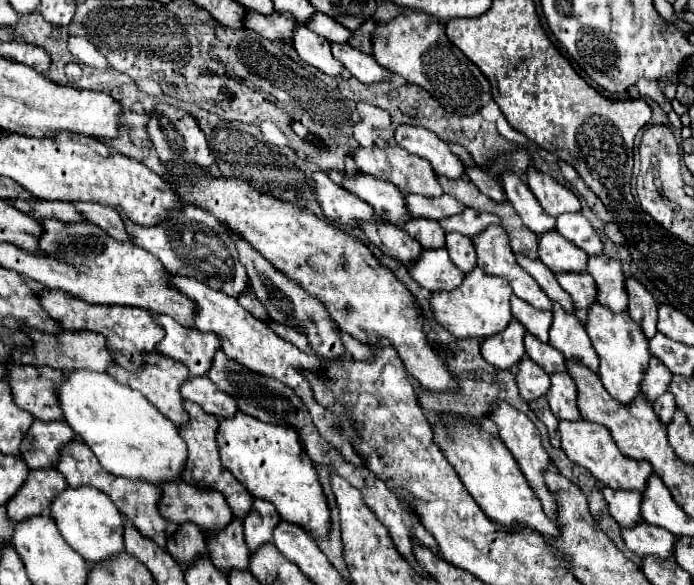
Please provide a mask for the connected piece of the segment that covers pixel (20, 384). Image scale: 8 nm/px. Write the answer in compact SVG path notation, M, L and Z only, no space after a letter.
M12 364L12 372L8 372L8 380L12 386L14 402L28 410L34 418L52 422L64 420L58 390L64 382L66 372L52 370L48 366L34 368L24 364Z

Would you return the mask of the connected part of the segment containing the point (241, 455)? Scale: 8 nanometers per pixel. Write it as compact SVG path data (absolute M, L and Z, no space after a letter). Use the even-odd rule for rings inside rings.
M238 412L232 420L220 420L218 432L222 464L258 500L272 502L282 520L298 524L312 538L326 538L332 526L328 500L318 482L316 468L304 452L292 426L268 424Z

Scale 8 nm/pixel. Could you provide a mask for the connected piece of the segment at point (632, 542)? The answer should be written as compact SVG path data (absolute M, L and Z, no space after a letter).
M638 524L632 530L622 528L622 536L626 542L626 548L638 554L640 558L656 556L662 560L672 560L676 536L670 532L664 532L664 528L652 528L652 524Z

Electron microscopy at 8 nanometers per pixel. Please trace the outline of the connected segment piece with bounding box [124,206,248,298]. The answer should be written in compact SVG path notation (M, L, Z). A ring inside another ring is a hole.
M184 206L178 216L168 220L168 224L156 228L140 228L138 224L132 224L132 220L128 218L124 218L124 222L128 234L132 236L132 244L152 252L168 272L196 278L204 284L210 284L210 288L214 290L226 292L232 298L238 298L248 290L248 276L244 272L244 266L238 262L236 248L228 242L230 238L226 228L212 214L202 212L196 206Z

